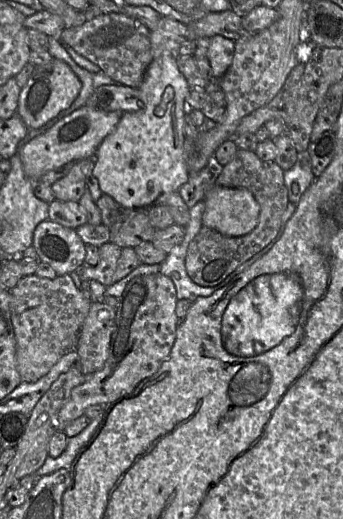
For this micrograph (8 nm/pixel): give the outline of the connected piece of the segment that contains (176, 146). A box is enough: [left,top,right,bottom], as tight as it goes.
[92,55,190,210]

